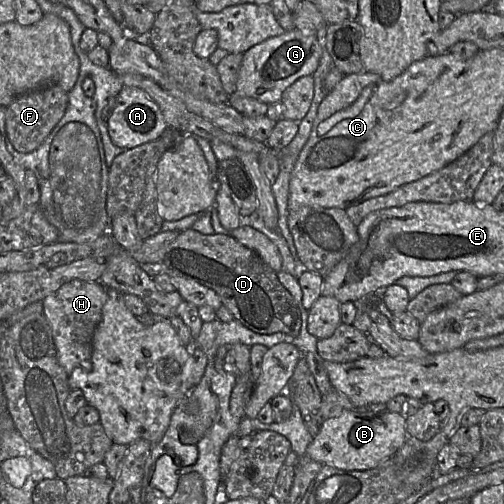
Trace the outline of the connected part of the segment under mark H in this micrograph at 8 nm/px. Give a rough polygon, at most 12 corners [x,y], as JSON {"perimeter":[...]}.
{"perimeter":[[74,279],[42,301],[58,362],[91,371],[108,291]]}

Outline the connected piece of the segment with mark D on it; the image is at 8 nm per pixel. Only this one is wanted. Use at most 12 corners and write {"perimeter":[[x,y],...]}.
{"perimeter":[[181,231],[160,264],[253,332],[298,336],[277,273],[229,234]]}

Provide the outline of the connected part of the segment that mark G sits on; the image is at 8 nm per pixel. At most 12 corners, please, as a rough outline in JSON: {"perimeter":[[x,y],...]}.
{"perimeter":[[298,29],[243,53],[236,93],[279,105],[312,75],[322,33]]}

